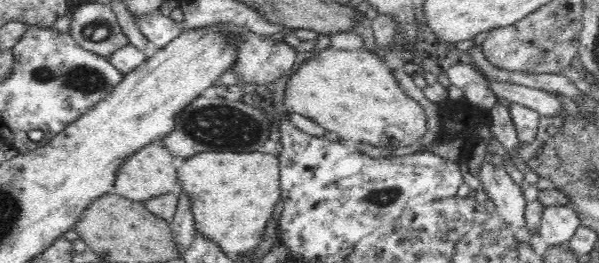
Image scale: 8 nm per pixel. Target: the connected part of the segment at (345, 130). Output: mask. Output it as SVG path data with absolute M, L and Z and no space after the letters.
M329 46L303 61L286 84L283 111L306 116L326 131L336 133L340 140L352 139L356 143L388 148L390 151L414 144L427 131L426 114L418 102L401 90L392 69L380 57L364 49L349 51Z

